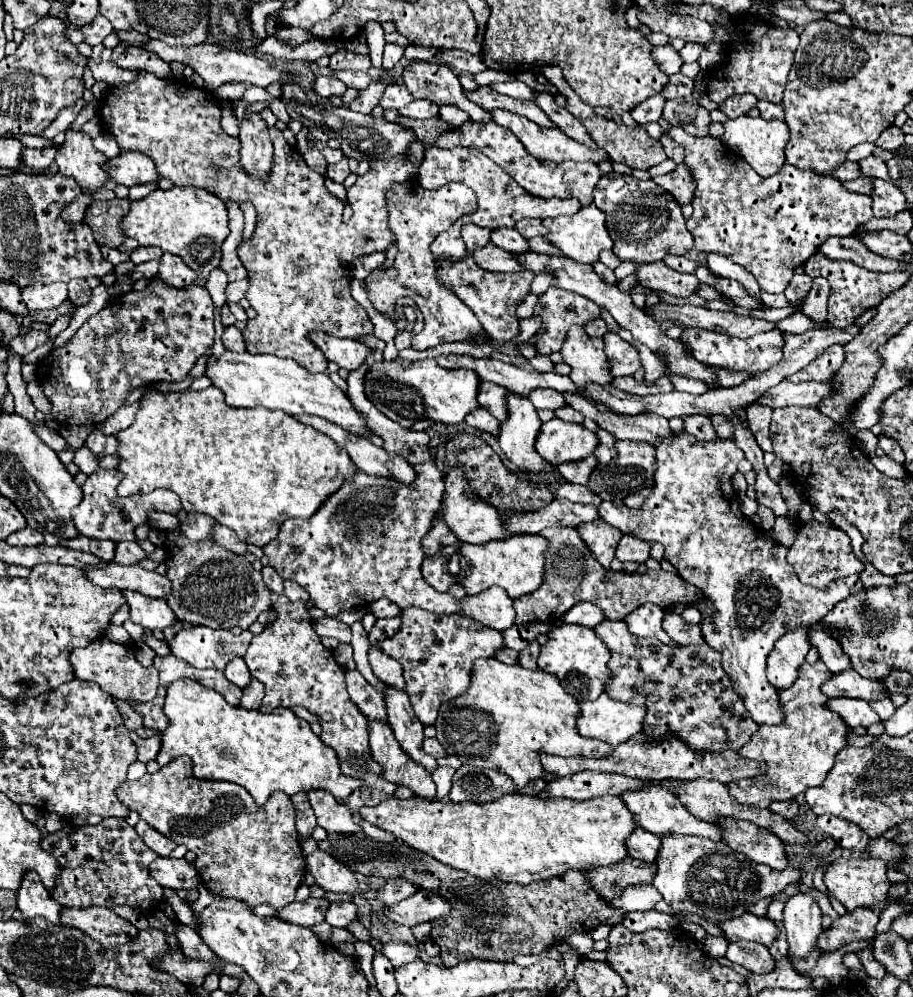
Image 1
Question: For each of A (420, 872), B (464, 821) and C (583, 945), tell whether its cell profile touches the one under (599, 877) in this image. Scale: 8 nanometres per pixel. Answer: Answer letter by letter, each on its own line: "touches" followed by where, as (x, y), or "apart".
A: touches (593, 888)
B: touches (607, 865)
C: apart

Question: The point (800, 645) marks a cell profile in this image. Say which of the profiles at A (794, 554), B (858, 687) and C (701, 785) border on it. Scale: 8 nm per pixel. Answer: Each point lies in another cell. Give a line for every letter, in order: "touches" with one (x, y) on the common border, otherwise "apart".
A: apart
B: apart
C: apart

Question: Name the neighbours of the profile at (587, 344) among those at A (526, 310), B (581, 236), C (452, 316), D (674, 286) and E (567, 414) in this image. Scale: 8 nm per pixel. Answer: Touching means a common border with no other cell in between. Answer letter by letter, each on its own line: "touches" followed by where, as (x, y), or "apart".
A: apart
B: apart
C: apart
D: apart
E: apart

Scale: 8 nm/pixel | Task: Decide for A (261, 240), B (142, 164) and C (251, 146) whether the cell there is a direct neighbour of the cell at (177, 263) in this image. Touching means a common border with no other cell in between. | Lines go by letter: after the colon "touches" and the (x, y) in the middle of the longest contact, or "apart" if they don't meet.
A: apart
B: apart
C: apart

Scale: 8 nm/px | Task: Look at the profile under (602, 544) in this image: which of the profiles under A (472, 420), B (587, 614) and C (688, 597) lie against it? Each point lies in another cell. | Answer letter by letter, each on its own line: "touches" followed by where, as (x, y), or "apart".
A: apart
B: apart
C: touches (590, 551)

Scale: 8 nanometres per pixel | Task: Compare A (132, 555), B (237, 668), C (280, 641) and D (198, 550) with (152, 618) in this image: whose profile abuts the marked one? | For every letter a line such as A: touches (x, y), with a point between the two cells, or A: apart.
A: apart
B: apart
C: apart
D: touches (171, 609)

